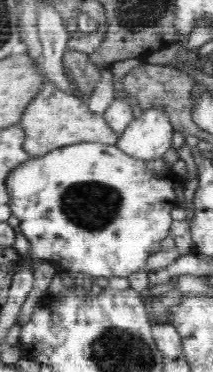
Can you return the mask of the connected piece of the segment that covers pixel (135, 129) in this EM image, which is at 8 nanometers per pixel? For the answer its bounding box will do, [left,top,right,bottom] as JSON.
[116,108,173,159]

